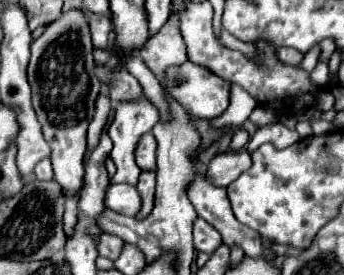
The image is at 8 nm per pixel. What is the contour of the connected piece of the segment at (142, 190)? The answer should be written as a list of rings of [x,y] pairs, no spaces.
[[[141,172],[137,190],[143,198],[143,208],[137,214],[139,218],[145,218],[153,210],[153,198],[155,198],[155,172]]]

